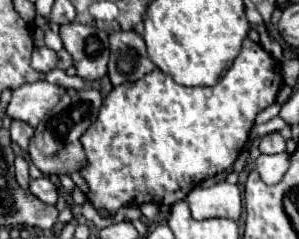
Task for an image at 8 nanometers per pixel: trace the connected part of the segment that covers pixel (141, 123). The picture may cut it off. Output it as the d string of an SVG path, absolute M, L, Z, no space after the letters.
M248 38L230 70L214 86L186 88L158 68L136 82L114 86L102 102L96 122L80 138L86 154L80 176L88 184L88 200L110 216L122 206L144 202L172 206L176 200L184 200L204 178L234 164L248 142L256 114L276 102L282 86L280 62Z

